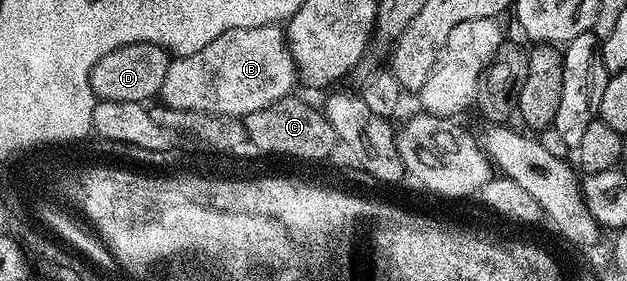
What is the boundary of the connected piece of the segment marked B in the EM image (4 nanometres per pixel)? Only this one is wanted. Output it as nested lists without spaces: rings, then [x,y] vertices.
[[[274,25],[237,27],[220,33],[216,41],[208,41],[196,53],[171,58],[166,64],[160,99],[178,111],[245,117],[289,96],[293,87],[296,72],[283,32]]]

